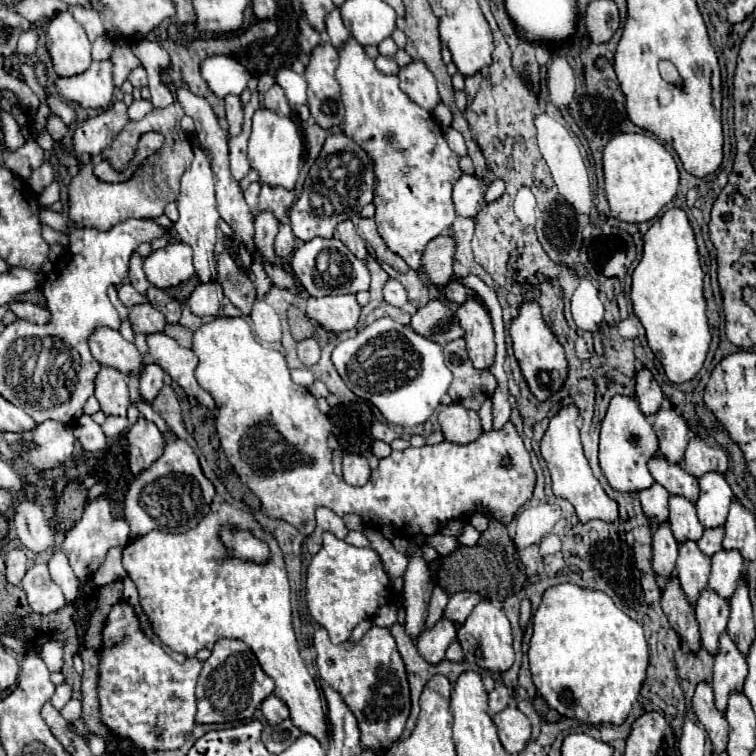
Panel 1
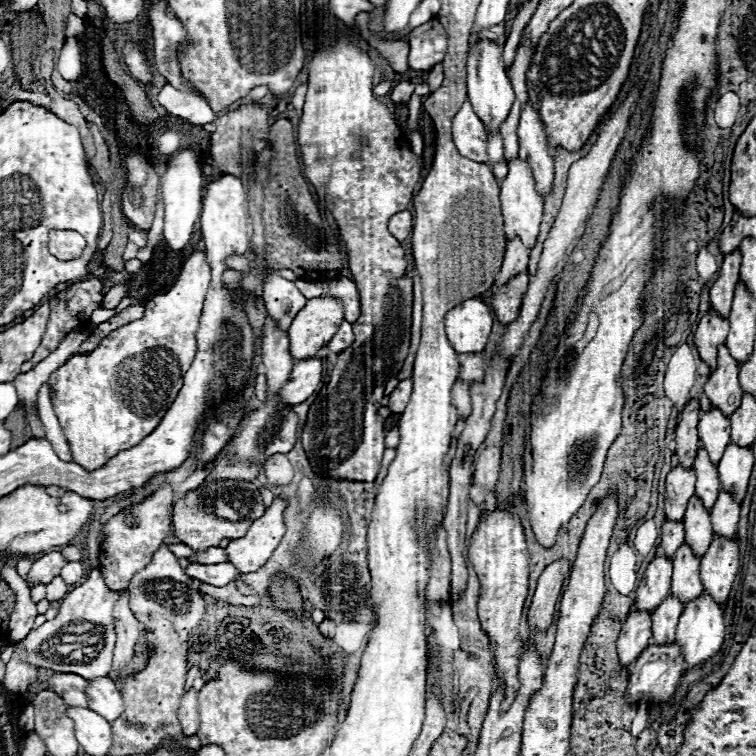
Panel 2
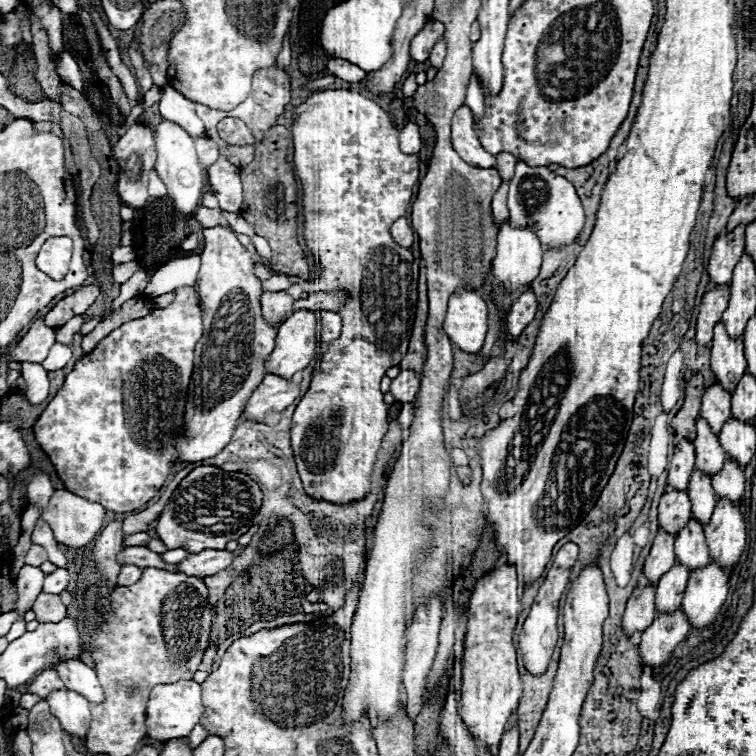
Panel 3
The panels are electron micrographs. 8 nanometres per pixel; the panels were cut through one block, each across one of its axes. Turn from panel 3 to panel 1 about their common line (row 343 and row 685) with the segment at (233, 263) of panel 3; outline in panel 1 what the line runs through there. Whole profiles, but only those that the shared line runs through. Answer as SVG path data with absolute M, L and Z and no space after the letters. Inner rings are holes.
M222 638L216 642L212 656L204 662L204 668L198 678L196 698L198 712L196 722L242 722L252 718L258 704L274 692L274 680L260 668L254 652L242 640Z

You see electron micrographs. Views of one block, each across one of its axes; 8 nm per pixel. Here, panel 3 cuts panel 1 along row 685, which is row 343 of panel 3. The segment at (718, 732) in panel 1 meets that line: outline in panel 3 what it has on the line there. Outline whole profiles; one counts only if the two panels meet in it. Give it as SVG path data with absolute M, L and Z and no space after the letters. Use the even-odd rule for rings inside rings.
M710 282L708 286L710 290L702 298L700 312L698 312L698 324L696 324L696 342L704 346L712 342L712 330L716 322L720 320L724 308L728 306L728 298L730 298L728 286L718 286L714 282Z

